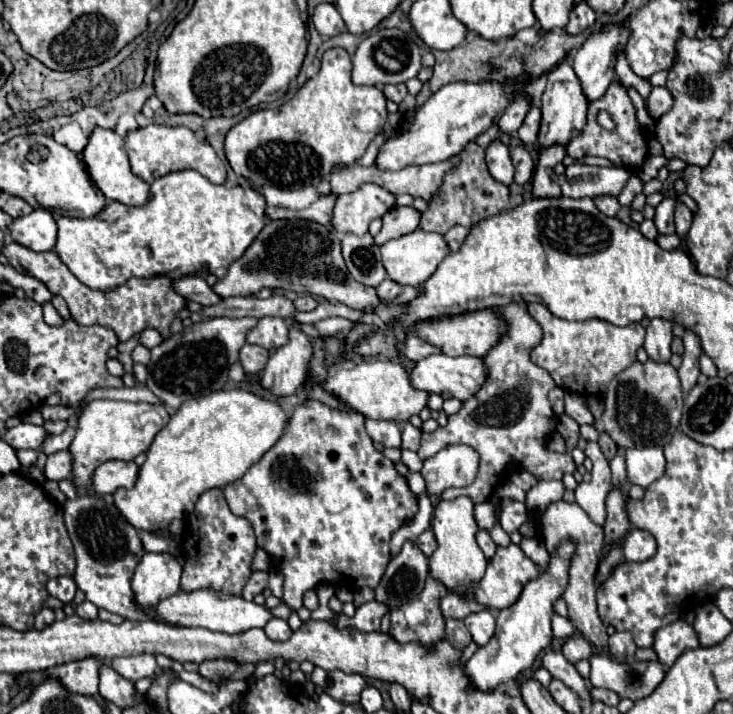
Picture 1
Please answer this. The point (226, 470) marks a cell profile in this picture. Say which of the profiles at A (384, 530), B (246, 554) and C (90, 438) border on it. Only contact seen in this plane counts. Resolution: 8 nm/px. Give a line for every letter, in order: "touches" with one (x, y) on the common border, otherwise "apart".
A: touches (261, 456)
B: touches (199, 498)
C: touches (157, 433)

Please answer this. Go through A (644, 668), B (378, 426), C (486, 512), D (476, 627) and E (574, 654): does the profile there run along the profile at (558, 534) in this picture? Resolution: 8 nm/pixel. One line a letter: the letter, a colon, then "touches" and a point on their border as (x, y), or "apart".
A: touches (601, 652)
B: apart
C: apart
D: apart
E: touches (587, 639)

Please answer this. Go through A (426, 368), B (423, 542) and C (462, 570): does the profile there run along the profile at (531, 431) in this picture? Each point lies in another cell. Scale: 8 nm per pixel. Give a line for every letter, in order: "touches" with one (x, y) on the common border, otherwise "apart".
A: touches (481, 384)
B: apart
C: touches (458, 497)

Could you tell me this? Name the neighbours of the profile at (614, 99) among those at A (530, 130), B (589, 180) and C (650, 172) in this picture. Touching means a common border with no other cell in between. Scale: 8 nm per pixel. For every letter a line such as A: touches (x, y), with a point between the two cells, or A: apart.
A: apart
B: touches (622, 167)
C: touches (643, 164)

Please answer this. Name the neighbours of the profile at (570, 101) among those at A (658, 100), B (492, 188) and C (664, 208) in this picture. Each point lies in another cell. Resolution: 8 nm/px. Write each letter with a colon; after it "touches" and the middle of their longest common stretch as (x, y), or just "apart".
A: apart
B: apart
C: apart

